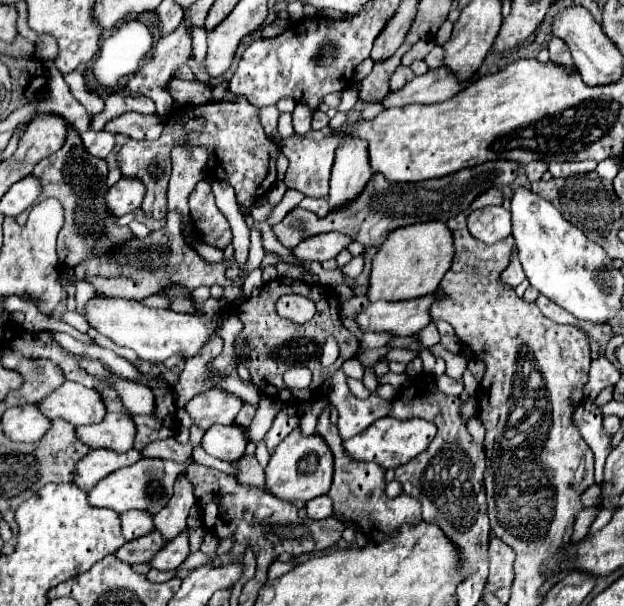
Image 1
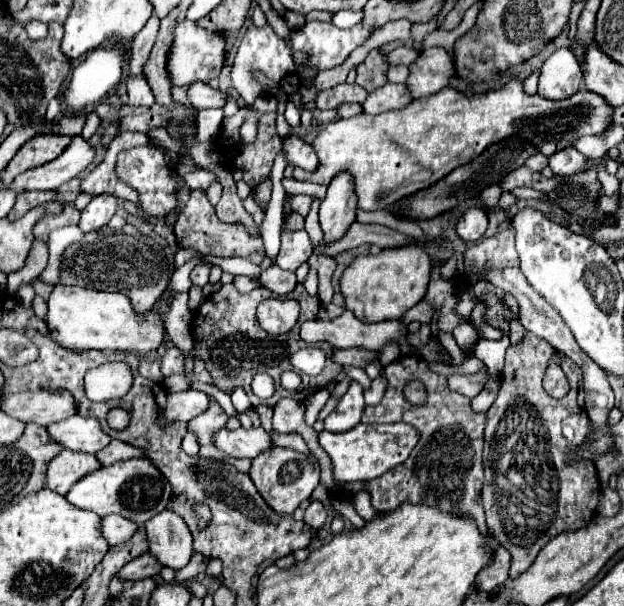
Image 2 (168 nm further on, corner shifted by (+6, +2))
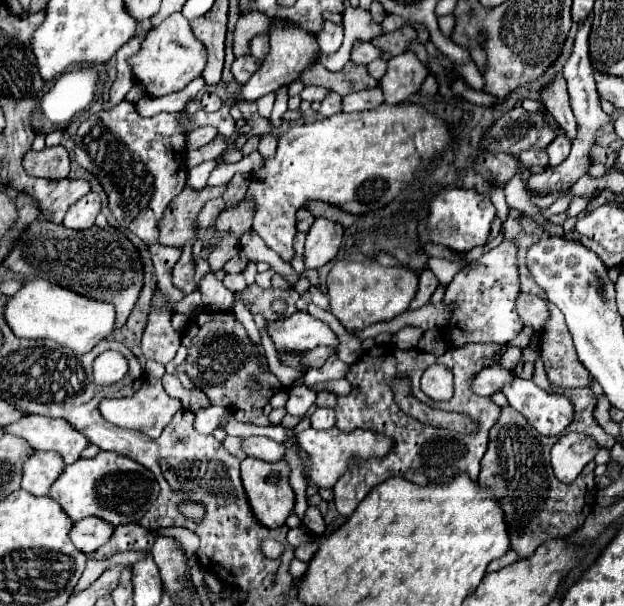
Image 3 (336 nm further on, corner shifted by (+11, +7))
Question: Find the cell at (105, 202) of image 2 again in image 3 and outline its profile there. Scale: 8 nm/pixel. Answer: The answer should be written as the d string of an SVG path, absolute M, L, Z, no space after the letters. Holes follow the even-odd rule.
M90 191L88 195L84 195L82 199L78 199L66 211L66 217L64 217L62 225L66 229L84 231L84 229L90 229L94 225L94 219L96 219L98 213L100 213L100 197L98 197L98 193Z

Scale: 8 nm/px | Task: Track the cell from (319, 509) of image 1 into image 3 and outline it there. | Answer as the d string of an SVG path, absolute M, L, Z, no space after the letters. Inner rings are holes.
M312 505L308 507L308 511L306 511L306 515L304 515L304 525L306 525L306 529L308 529L310 533L314 533L314 535L322 535L324 529L326 529L322 513L320 513L316 507L312 507Z

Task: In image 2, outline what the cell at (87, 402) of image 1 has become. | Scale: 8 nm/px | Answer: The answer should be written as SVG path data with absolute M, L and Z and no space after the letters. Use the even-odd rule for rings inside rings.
M63 388L7 394L1 402L1 410L17 420L27 424L35 422L41 426L49 426L79 414L73 394Z

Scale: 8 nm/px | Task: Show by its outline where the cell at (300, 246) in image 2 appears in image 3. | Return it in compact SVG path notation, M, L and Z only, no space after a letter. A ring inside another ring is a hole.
M380 105L376 109L370 109L370 111L360 111L360 113L336 113L332 117L326 117L326 119L320 119L320 121L312 121L312 123L304 123L304 125L296 125L296 127L290 127L288 131L284 131L280 137L278 137L278 149L274 153L274 157L264 157L264 165L252 173L250 177L250 185L248 185L248 191L246 191L246 197L254 201L256 209L254 209L254 217L252 217L252 229L264 239L264 243L276 251L284 261L290 261L294 257L294 249L292 249L292 243L294 243L294 235L296 235L296 211L306 207L308 201L324 201L324 203L330 203L346 213L352 213L352 215L358 215L358 213L368 213L368 211L374 211L374 209L380 209L384 205L388 205L400 191L406 189L406 183L410 185L412 179L416 177L418 169L424 169L432 163L432 157L442 153L446 147L452 145L452 139L450 139L450 131L446 127L446 123L438 117L434 117L432 113L428 113L426 109L418 107L418 105Z

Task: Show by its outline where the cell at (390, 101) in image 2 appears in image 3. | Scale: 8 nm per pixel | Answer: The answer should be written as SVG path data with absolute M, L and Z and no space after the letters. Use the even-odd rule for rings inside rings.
M374 87L372 91L360 91L360 93L346 95L344 101L342 101L342 111L344 113L366 111L366 109L374 109L382 103L384 103L384 95L380 95L380 89Z

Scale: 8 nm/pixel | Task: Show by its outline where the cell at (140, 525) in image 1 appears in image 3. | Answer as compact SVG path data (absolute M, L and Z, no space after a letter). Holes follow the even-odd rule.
M80 519L72 525L70 539L78 551L90 555L112 537L112 531L114 529L108 527L108 523L102 519Z

